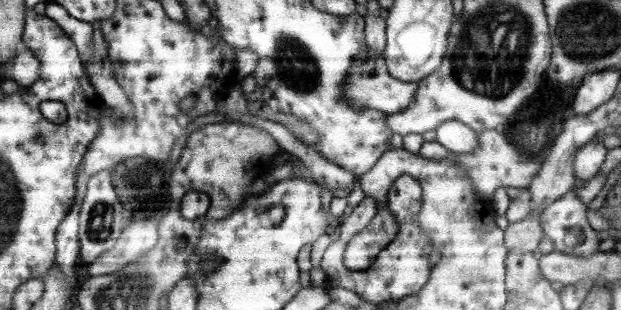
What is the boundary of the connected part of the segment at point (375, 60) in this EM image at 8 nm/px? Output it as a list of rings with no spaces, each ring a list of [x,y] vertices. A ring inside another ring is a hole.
[[[368,51],[362,52],[361,58],[354,62],[354,66],[349,71],[345,100],[349,100],[350,105],[358,106],[358,109],[376,110],[389,116],[404,112],[414,102],[416,90],[418,90],[418,83],[403,82],[390,77],[383,54],[372,54]]]

